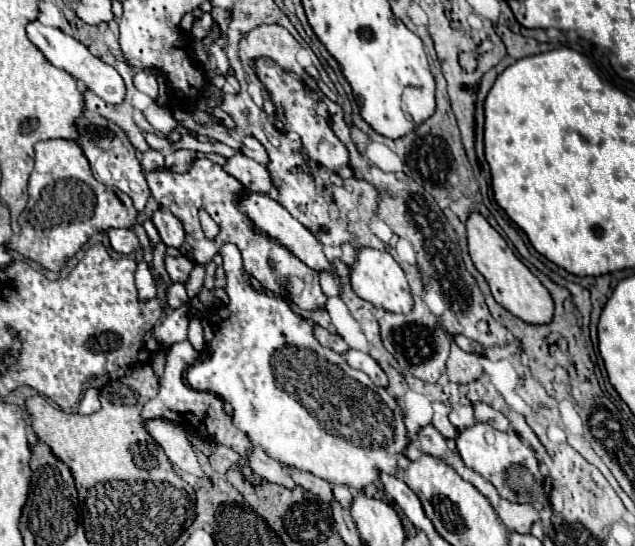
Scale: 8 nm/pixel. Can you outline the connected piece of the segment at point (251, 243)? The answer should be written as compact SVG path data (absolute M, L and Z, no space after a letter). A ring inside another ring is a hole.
M203 158L203 160L195 160L193 166L183 174L161 168L161 170L147 172L145 178L149 184L151 196L163 208L169 208L171 214L177 216L185 228L185 242L179 248L179 252L183 256L187 256L189 260L195 260L197 264L209 264L225 242L233 242L241 250L245 272L249 276L253 276L255 280L259 280L263 288L285 298L287 302L297 304L303 310L315 310L315 308L325 306L327 296L321 292L319 274L313 268L309 268L307 264L303 264L299 258L295 258L293 254L283 250L283 246L279 246L279 244L267 240L263 234L257 234L251 230L251 220L245 218L245 214L241 214L235 206L235 196L239 192L243 192L245 188L241 186L241 182L237 182L233 176L229 176L219 164L213 164L211 160ZM203 206L221 228L219 236L213 240L207 240L203 236L203 228L199 224L197 212Z

